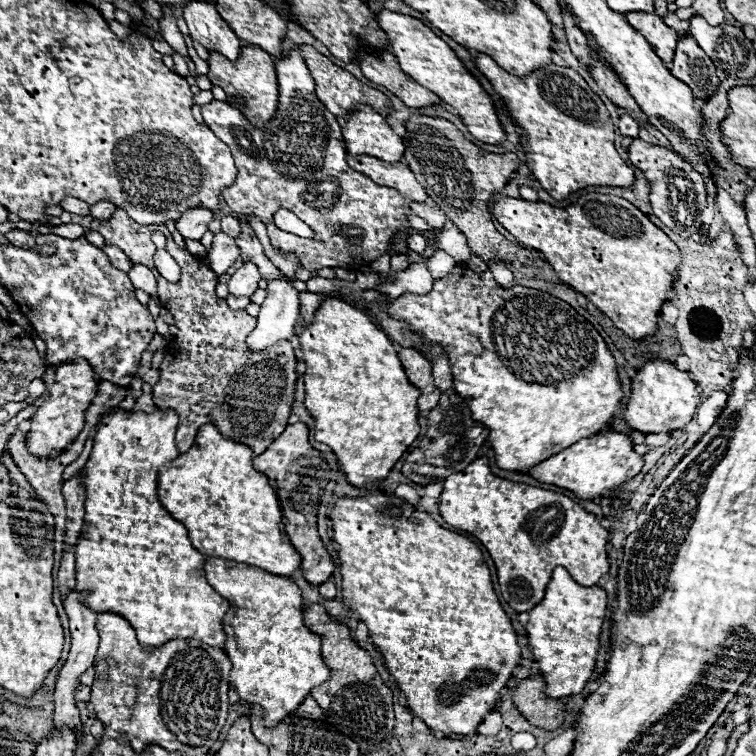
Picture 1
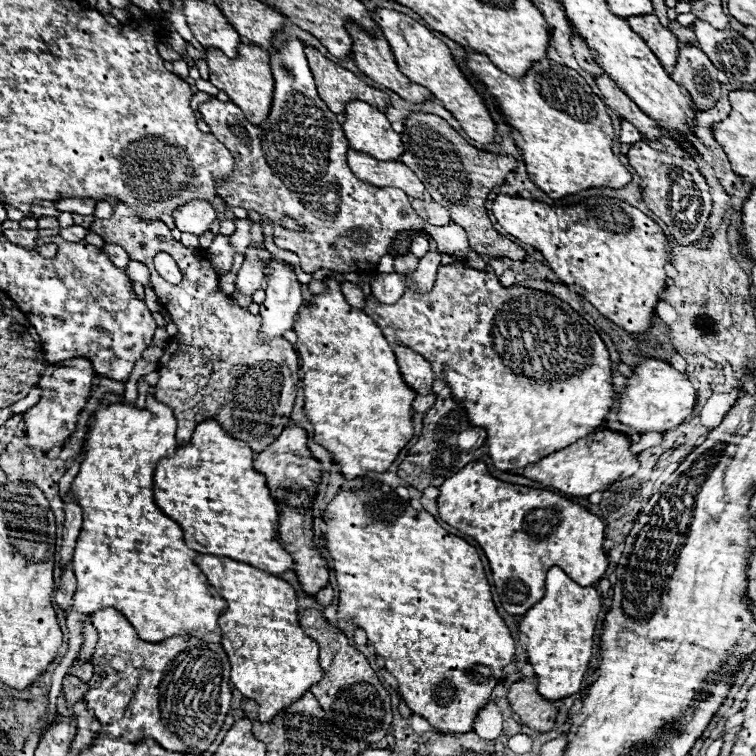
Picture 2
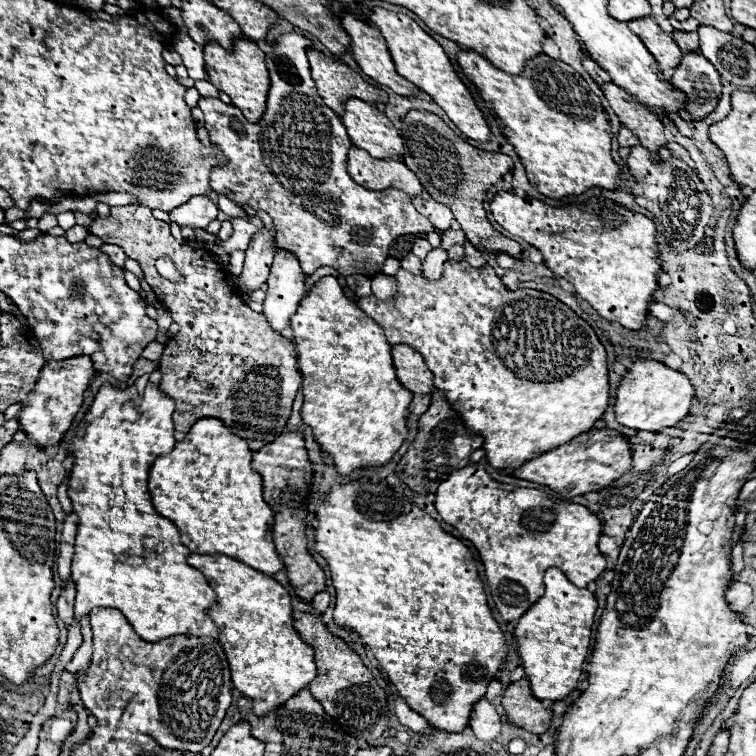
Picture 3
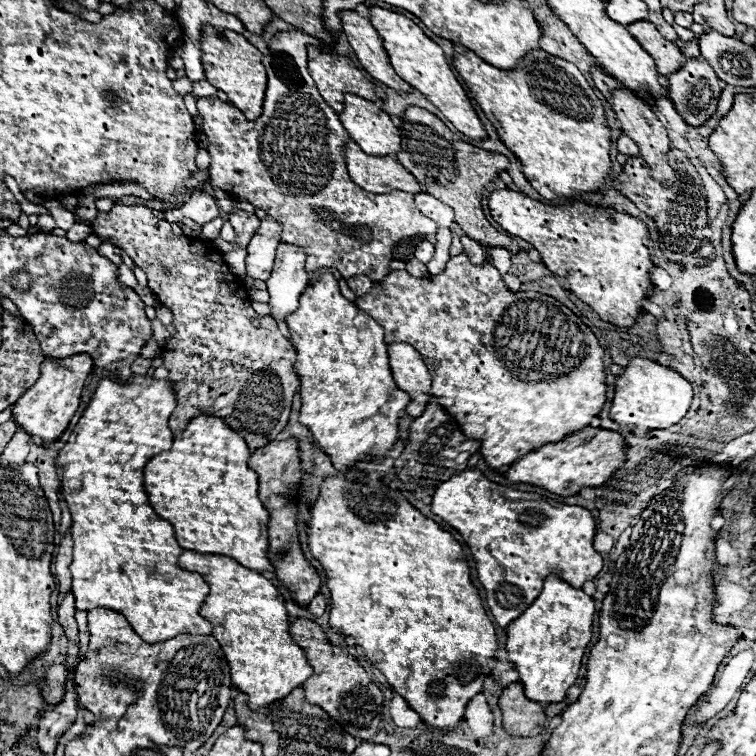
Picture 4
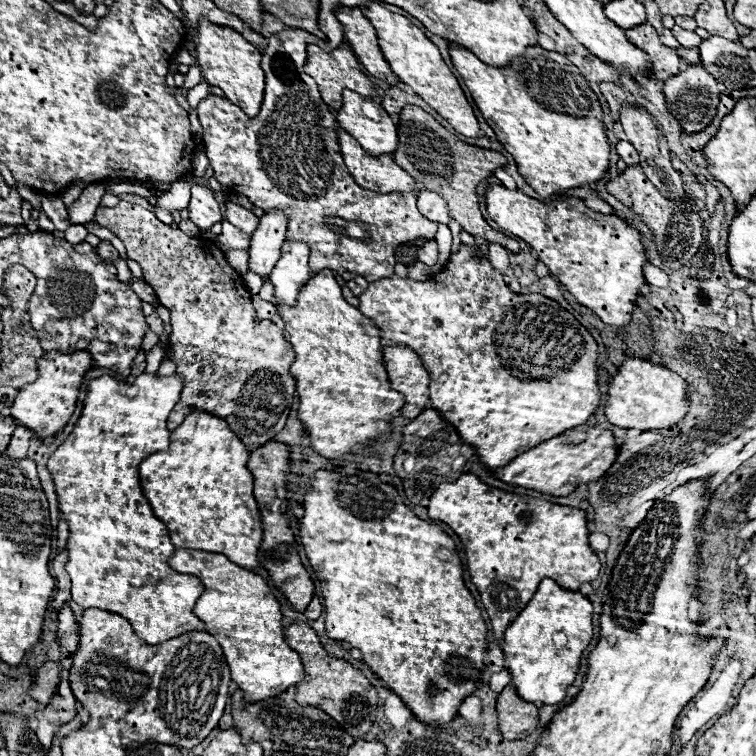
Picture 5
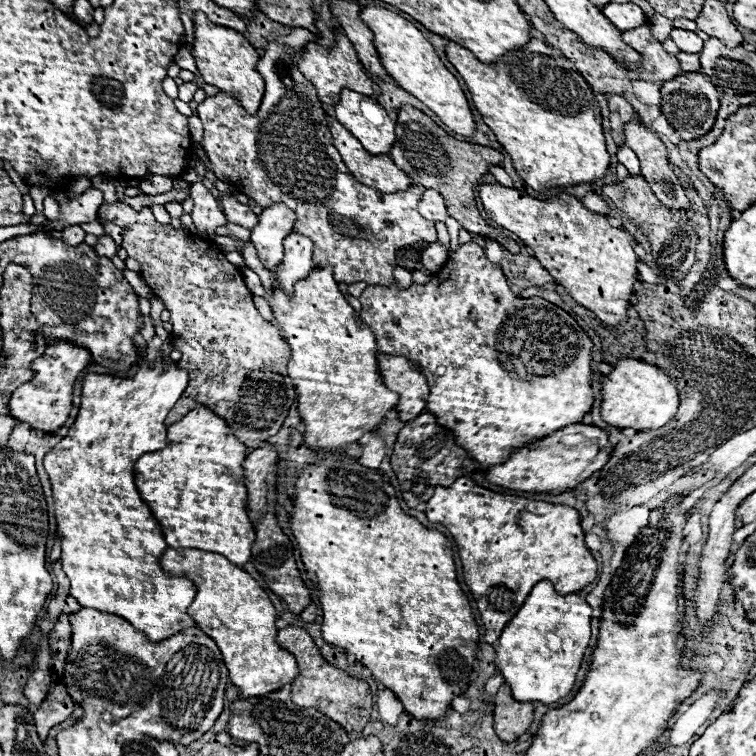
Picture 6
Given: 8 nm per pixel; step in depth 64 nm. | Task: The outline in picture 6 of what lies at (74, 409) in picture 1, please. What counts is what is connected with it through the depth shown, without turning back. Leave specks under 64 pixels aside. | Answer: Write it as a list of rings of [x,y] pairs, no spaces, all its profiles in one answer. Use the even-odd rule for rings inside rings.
[[[70,342],[48,344],[46,352],[32,364],[32,370],[34,370],[32,380],[24,382],[12,392],[8,402],[10,414],[16,420],[26,422],[36,430],[44,430],[44,432],[58,430],[66,422],[72,410],[72,386],[88,364],[90,364],[90,352],[86,348],[74,346]]]

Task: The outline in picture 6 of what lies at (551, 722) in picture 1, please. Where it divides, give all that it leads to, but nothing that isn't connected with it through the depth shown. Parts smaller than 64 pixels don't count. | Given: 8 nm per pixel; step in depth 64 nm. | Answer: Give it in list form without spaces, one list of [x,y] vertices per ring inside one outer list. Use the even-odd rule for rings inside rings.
[[[502,684],[494,696],[494,730],[504,742],[516,742],[532,724],[530,702],[516,702],[510,694],[510,686]]]

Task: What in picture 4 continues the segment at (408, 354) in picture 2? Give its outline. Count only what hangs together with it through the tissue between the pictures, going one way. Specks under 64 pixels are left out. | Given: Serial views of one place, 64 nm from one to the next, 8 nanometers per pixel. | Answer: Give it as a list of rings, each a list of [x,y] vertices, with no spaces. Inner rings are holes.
[[[388,344],[388,360],[396,386],[410,394],[410,404],[404,408],[406,414],[418,418],[430,402],[432,384],[422,356],[410,344]]]

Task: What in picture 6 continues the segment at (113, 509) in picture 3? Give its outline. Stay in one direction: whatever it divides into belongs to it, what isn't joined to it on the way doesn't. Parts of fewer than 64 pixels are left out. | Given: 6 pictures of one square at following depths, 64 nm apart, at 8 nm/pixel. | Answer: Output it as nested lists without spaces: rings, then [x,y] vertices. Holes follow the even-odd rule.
[[[142,352],[140,358],[140,368],[132,378],[88,374],[82,380],[82,404],[76,422],[68,434],[48,450],[44,456],[44,468],[52,484],[56,532],[62,538],[60,562],[64,574],[70,578],[70,594],[82,608],[118,614],[136,630],[144,632],[150,642],[160,642],[178,634],[182,628],[194,626],[194,620],[186,616],[186,608],[190,606],[190,600],[194,600],[194,584],[190,584],[190,580],[166,576],[166,572],[160,570],[158,556],[166,550],[166,540],[150,508],[142,502],[132,472],[134,462],[140,456],[166,448],[164,418],[186,390],[188,372],[180,370],[176,364],[168,366],[168,358],[160,358],[156,366],[148,364],[146,352]]]

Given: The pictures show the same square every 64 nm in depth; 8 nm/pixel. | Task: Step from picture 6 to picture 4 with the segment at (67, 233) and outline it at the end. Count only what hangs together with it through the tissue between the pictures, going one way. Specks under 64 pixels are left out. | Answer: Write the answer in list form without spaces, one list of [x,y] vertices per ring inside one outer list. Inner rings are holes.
[[[76,222],[76,224],[74,224],[70,230],[68,230],[66,238],[68,238],[70,242],[84,242],[84,240],[86,240],[86,236],[90,236],[90,234],[92,234],[90,226]]]

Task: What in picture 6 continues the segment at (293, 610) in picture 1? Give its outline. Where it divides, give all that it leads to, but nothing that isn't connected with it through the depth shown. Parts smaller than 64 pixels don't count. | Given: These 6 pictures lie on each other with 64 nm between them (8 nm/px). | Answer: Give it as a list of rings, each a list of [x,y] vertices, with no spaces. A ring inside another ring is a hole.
[[[166,548],[160,556],[160,568],[170,576],[188,578],[196,586],[194,602],[186,614],[218,644],[228,676],[240,696],[248,698],[274,692],[298,676],[294,656],[276,644],[276,610],[250,574],[224,556],[194,548]]]

